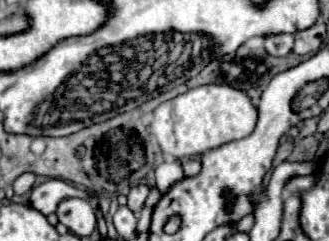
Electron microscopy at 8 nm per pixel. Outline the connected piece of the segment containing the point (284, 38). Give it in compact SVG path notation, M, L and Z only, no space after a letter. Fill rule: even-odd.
M273 34L265 38L265 50L269 56L285 56L293 48L293 34Z

